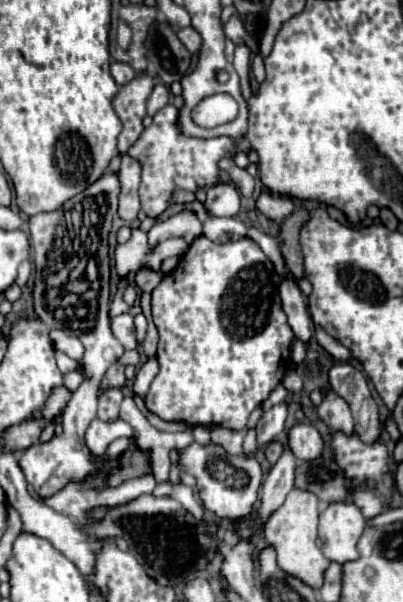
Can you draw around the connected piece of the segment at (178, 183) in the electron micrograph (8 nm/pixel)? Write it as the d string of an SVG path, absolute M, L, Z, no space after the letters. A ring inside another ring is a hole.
M167 104L153 116L153 124L143 130L139 140L129 148L129 154L143 164L141 174L141 208L147 216L159 216L171 204L173 188L199 190L209 188L219 178L217 160L223 156L233 156L235 146L233 138L217 136L217 138L191 138L185 136L179 128L179 110L173 104Z

